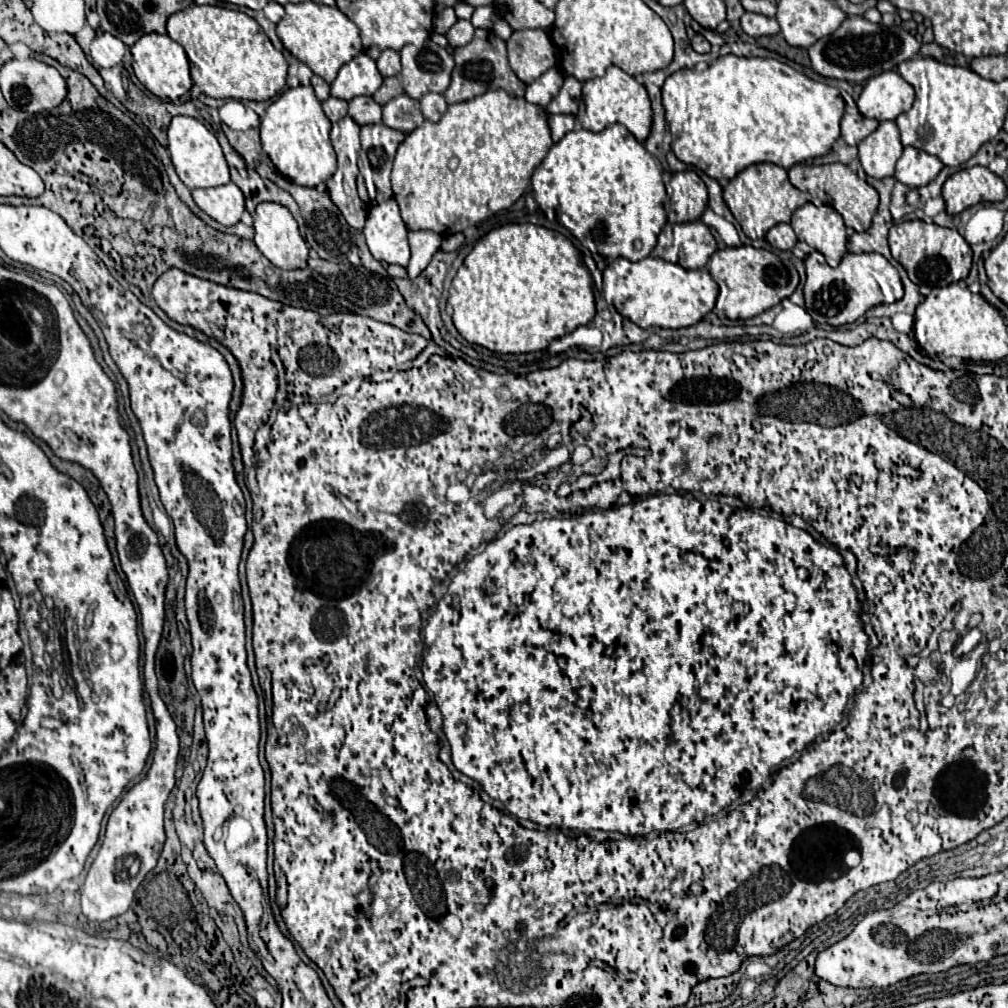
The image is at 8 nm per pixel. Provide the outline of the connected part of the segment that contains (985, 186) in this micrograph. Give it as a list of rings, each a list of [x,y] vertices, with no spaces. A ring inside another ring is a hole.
[[[963,168],[957,174],[949,176],[943,184],[945,212],[953,216],[979,202],[1001,202],[1005,192],[1005,182],[989,168]]]

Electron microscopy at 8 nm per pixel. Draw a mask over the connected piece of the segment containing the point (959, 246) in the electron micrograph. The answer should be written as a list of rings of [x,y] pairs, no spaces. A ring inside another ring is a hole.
[[[923,220],[897,222],[889,228],[889,248],[893,258],[903,264],[911,282],[917,286],[949,286],[953,282],[965,280],[971,270],[973,252],[955,228],[943,228],[937,224],[927,224]]]

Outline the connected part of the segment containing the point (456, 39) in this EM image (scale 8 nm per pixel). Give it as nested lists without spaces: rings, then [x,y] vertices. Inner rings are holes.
[[[457,20],[457,22],[449,28],[449,32],[445,34],[445,38],[449,40],[449,44],[451,44],[453,48],[457,48],[457,46],[463,46],[463,44],[471,42],[473,30],[475,30],[475,28],[471,26],[469,20]]]

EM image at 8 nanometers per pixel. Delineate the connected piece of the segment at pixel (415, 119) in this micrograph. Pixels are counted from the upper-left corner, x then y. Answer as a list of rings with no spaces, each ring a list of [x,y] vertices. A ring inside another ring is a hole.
[[[401,94],[383,106],[383,124],[403,134],[413,132],[423,120],[425,118],[419,110],[419,100],[413,100],[407,94]]]

